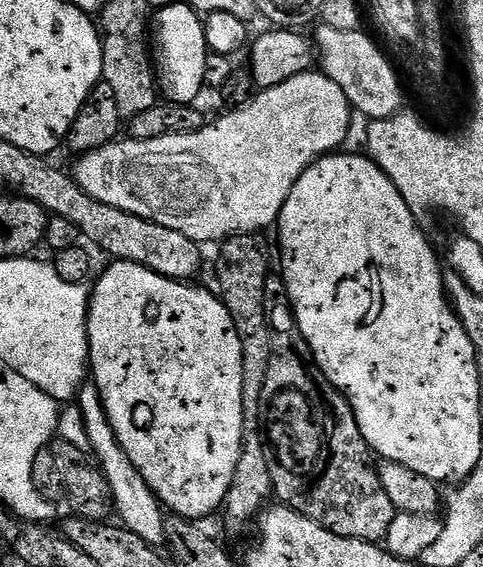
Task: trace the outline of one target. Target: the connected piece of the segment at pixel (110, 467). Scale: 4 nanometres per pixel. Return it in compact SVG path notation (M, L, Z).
M85 384L79 395L79 405L83 412L83 421L86 424L87 440L89 450L98 466L101 474L107 480L109 490L113 493L113 508L120 525L126 530L135 532L139 540L143 540L149 546L158 548L166 545L164 534L164 522L166 513L163 511L159 499L151 492L149 485L139 476L139 472L131 460L127 460L127 454L119 444L115 432L111 428L111 420L107 420L107 412L103 408L103 400L99 396L97 387L92 384Z

